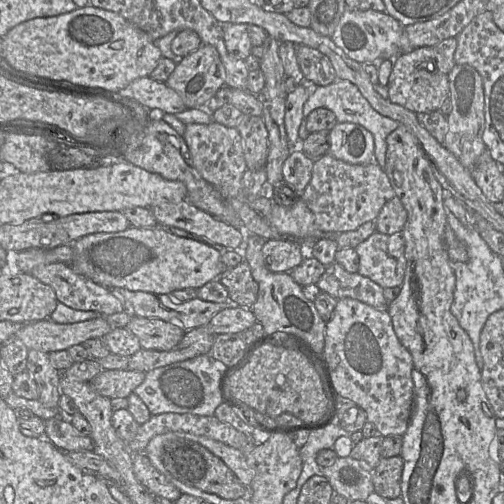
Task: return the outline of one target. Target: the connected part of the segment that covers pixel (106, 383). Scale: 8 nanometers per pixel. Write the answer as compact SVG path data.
M123 369L102 370L89 383L99 394L110 398L127 398L145 379L146 372Z

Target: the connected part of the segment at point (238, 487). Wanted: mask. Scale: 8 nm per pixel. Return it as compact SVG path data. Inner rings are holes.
M186 439L165 442L161 447L160 459L171 471L172 477L187 486L226 500L236 500L244 496L249 496L250 499L250 486L242 484L222 459L197 442Z

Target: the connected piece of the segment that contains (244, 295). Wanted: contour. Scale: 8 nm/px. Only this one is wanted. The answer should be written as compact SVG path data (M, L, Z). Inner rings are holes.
M245 260L236 267L226 268L219 280L228 290L229 303L252 309L258 296L258 283Z

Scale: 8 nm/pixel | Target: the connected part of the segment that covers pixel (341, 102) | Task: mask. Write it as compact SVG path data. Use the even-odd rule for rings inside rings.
M335 80L326 86L312 87L309 96L304 104L303 117L299 127L300 142L308 136L307 118L308 115L316 108L328 108L336 116L339 123L355 123L367 129L374 138L374 161L384 169L386 164L387 136L399 127L400 123L389 117L379 114L362 95L356 85L348 80Z

